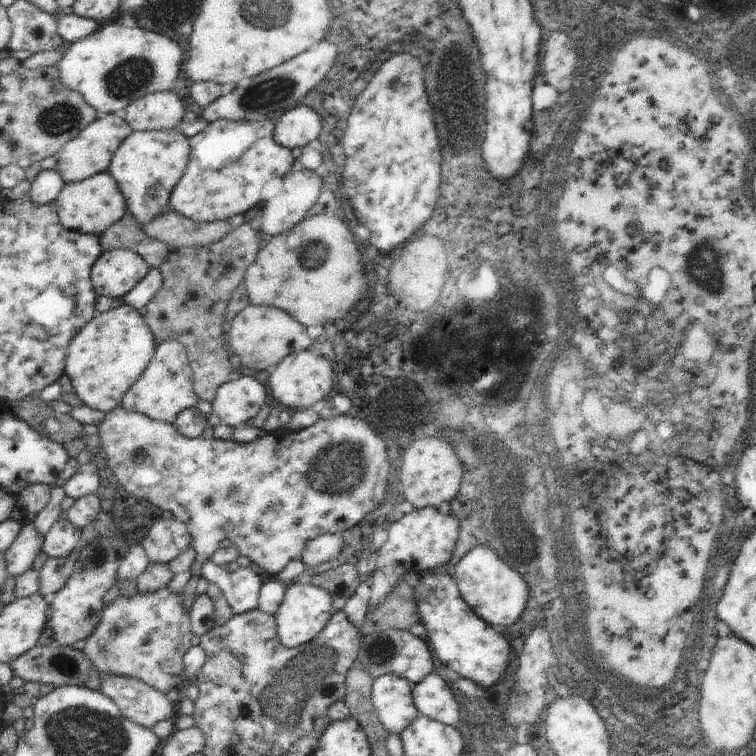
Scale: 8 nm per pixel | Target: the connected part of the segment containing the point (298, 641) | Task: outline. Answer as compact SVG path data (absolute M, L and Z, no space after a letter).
M296 582L287 587L282 604L275 614L278 638L288 648L297 647L316 638L336 612L331 594L323 588Z

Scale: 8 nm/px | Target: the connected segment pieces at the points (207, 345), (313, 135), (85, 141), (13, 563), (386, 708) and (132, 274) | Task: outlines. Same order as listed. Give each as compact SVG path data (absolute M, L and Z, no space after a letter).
M245 222L220 242L171 251L159 266L164 282L146 305L145 323L154 332L156 347L160 346L160 330L166 330L174 332L187 348L194 392L206 402L211 403L218 388L230 381L233 367L228 361L221 326L232 293L245 279L246 271L262 247L260 241L258 232L250 222Z
M308 105L294 106L277 119L274 142L297 151L317 139L320 128L322 122L314 109Z
M108 113L91 122L76 138L68 141L56 154L57 168L61 177L68 181L78 182L98 173L109 170L109 166L118 147L133 133L131 126L123 119L122 114Z
M26 524L18 533L18 538L5 552L7 571L10 576L18 578L35 563L43 547L43 536L31 524Z
M395 674L379 676L373 682L371 701L379 721L390 735L400 735L419 717L419 710L413 701L414 687L413 682Z
M133 250L106 251L91 268L91 285L98 295L122 299L142 282L150 269L149 264Z

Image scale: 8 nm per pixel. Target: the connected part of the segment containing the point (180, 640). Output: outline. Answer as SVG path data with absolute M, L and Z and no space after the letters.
M168 585L157 591L137 591L130 596L120 595L103 608L94 632L85 640L83 653L102 675L130 677L145 682L165 695L173 688L182 690L190 681L184 676L184 654L194 646L197 636L191 629L191 609L184 606L182 593L173 592Z

